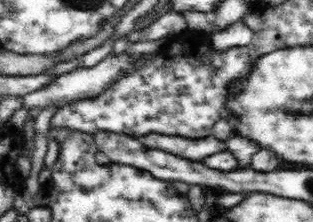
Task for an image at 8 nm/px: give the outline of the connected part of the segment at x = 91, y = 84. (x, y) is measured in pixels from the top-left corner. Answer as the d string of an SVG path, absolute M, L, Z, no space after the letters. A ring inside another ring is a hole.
M108 54L95 66L89 67L89 69L76 69L70 73L63 74L54 79L50 85L25 95L21 108L27 111L39 110L39 112L45 112L48 108L56 108L59 111L59 109L73 105L73 103L79 103L83 99L95 99L95 97L101 95L101 92L107 91L113 83L117 83L121 77L127 77L127 74L137 73L137 71L145 69L149 60L150 55L147 54Z

